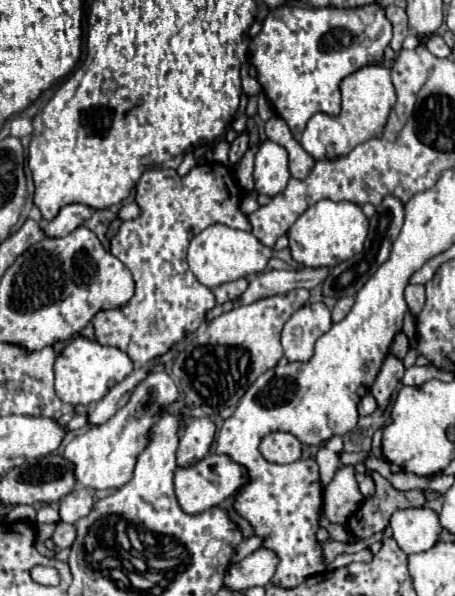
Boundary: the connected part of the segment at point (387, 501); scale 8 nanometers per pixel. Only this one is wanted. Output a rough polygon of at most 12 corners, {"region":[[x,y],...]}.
{"region":[[379,473],[377,487],[347,523],[369,539],[397,509],[425,505],[417,489],[399,491]]}

